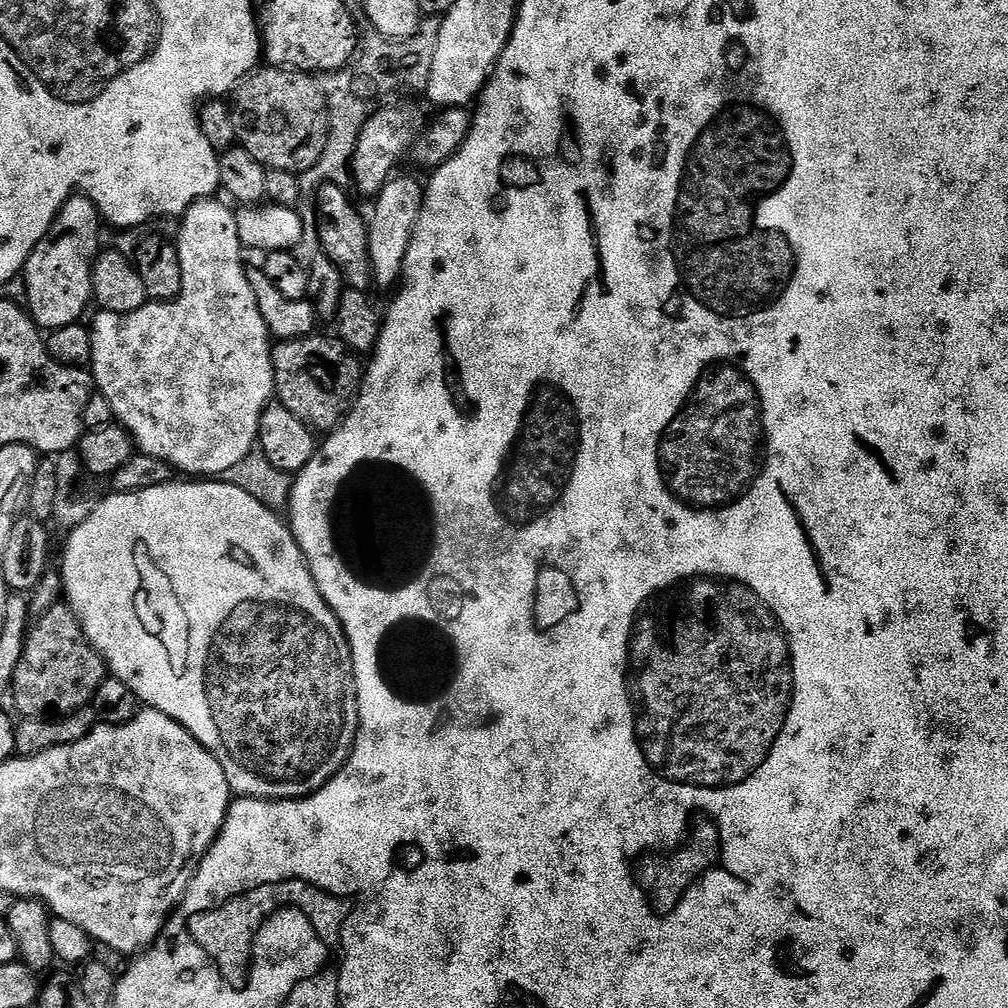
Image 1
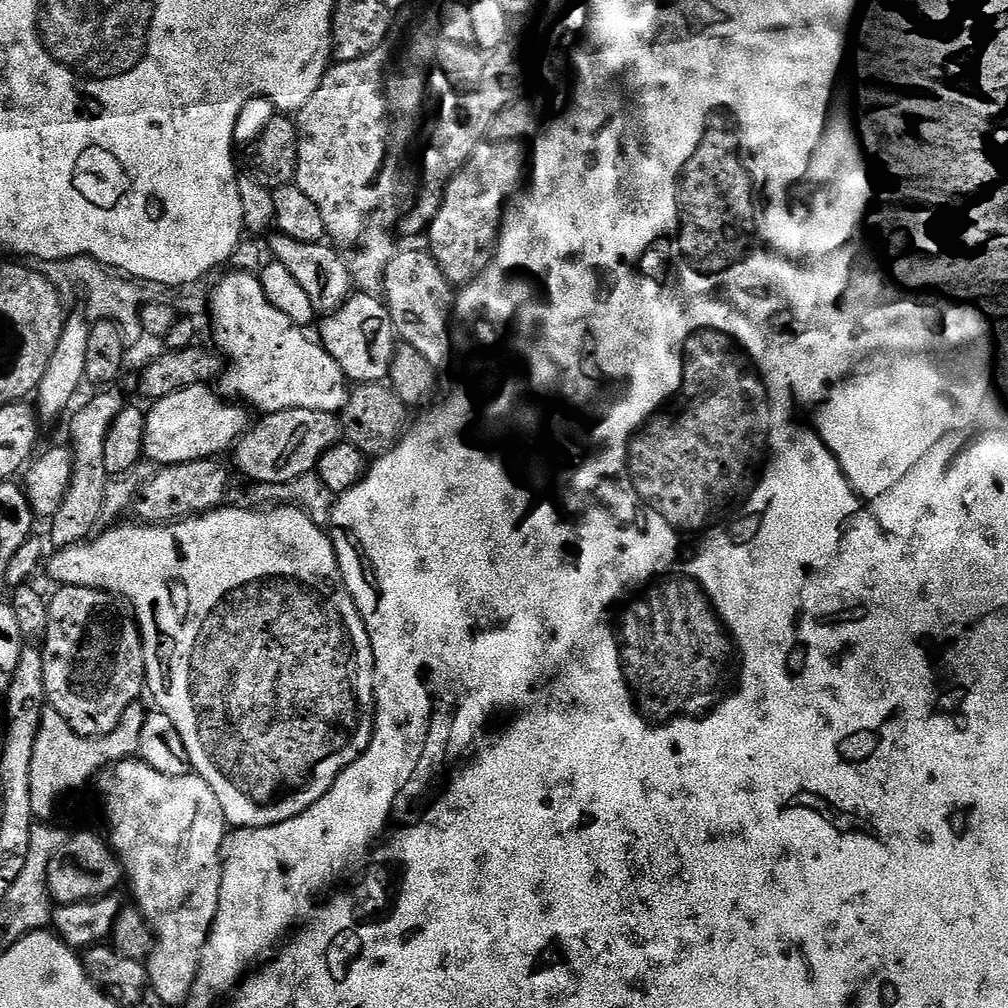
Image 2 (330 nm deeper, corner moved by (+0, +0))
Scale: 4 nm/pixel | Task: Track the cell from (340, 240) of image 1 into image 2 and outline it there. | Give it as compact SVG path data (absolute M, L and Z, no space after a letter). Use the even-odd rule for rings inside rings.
M397 251L386 266L382 299L390 310L397 337L414 346L434 368L443 370L452 356L454 288L442 274L431 252Z

